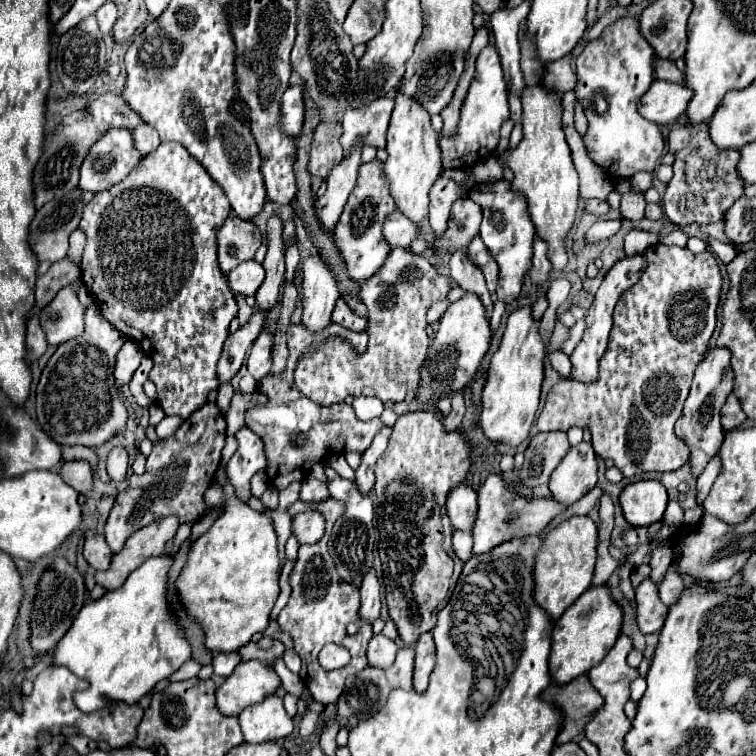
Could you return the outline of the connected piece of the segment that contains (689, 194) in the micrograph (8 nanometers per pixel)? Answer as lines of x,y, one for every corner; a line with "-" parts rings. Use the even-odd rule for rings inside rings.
676,124
668,138
668,152
674,154
674,178
666,186
664,214
672,224
712,224
722,222
724,212
742,196
744,182
736,172
738,150
720,152
708,134
708,124

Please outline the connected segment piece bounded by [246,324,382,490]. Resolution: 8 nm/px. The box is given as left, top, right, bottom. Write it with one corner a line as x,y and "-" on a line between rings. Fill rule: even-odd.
332,324
330,330
322,334
312,334
304,330
302,326
288,326
286,332
286,346
288,346
288,364
282,374
278,376
264,376
256,390
260,394
266,394
270,400
268,404
248,404
246,410
246,428
250,428
254,434
258,434
264,442
266,452
266,474
268,478
280,478
280,490
284,490
294,480
304,480
310,474
310,468
314,462
324,460
326,456
354,450
354,452
366,452
376,432
382,428
380,418
374,418
370,422
362,422
356,418
352,406
348,404
332,404
330,408
324,408
312,400
308,400
294,384
294,370
300,358
310,347
318,348
330,336
340,336
346,342
350,342
357,353
362,354
368,345
366,332
354,332
350,328

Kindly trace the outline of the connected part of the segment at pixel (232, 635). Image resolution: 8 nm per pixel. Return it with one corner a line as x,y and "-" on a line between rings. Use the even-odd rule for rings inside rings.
230,482
224,484
224,492
226,492
226,508
210,526
210,530
202,534
190,548
188,560
178,580
174,582
174,588
182,606
186,608
188,618
198,622
200,628
204,630
206,650
228,654
228,652
238,652
242,646
246,646
256,632
266,630
270,620
270,610
280,594
280,586
278,586
280,558
278,558
278,542
272,520
266,514
254,512
248,504
240,502
232,492

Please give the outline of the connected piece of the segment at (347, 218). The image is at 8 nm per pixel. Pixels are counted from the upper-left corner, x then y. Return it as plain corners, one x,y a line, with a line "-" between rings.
372,160
364,166
360,166
358,182
356,182
354,190
350,192
344,212
332,232
336,250
340,252
344,264
346,264
348,276
352,280
364,282
372,274
376,274
376,270
384,264
384,260
390,252
390,246
382,236
382,224
384,224
384,218
388,214
392,214
394,210
396,210
396,204
392,202
392,196
388,192
388,184
382,174
382,164
378,160

